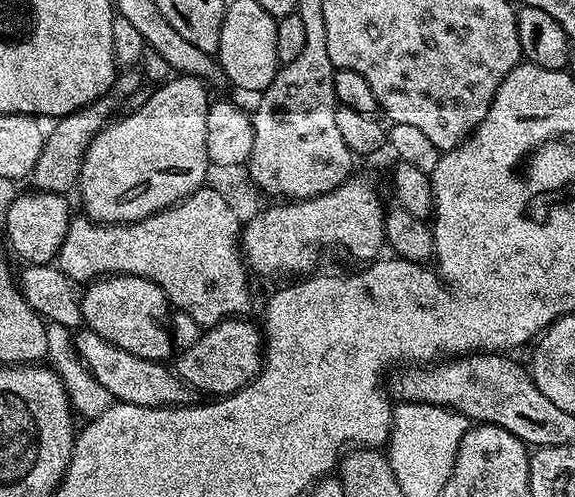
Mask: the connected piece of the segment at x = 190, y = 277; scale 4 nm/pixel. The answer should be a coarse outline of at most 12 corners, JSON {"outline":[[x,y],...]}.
{"outline":[[209,187],[139,221],[71,216],[75,283],[148,279],[201,327],[249,314],[240,224]]}

